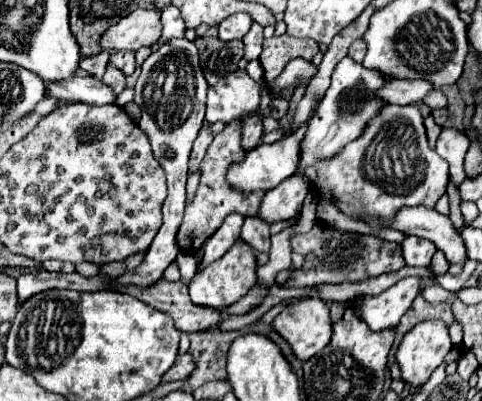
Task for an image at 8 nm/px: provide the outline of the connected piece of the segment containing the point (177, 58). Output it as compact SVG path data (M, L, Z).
M185 38L171 40L169 44L163 44L157 52L153 52L141 66L139 80L135 84L135 104L141 108L141 120L139 126L147 134L153 156L163 166L167 174L167 186L169 194L163 204L163 226L157 232L153 244L149 246L143 262L131 270L125 272L117 282L121 284L137 284L137 286L149 286L157 282L163 274L163 270L175 260L178 246L176 234L182 222L186 202L187 160L191 154L191 144L197 136L197 132L203 126L205 120L205 96L207 96L207 82L201 74L199 66L199 52L197 46Z

